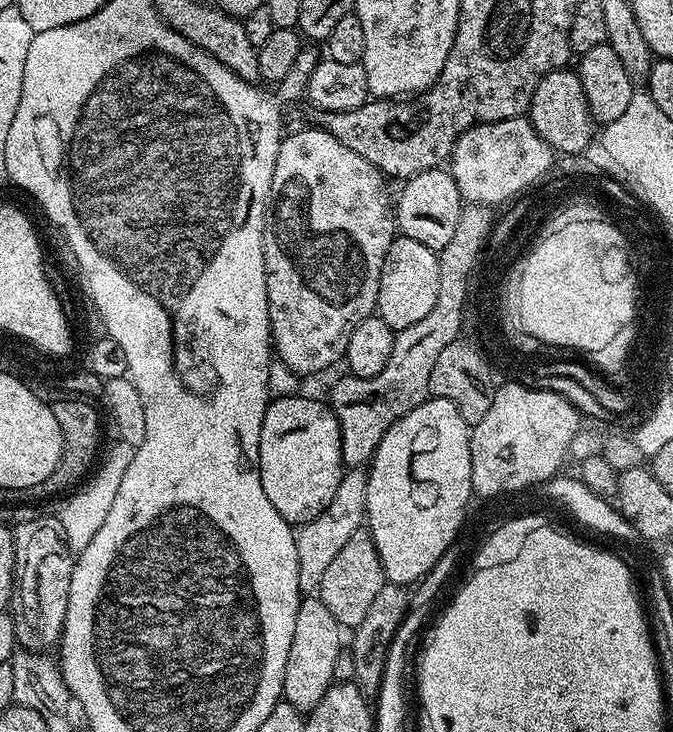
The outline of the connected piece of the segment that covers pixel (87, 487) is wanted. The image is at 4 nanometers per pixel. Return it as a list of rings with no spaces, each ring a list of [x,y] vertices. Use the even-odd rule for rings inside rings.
[[[117,439],[115,443],[108,453],[107,451],[103,453],[95,471],[75,491],[59,501],[61,504],[58,519],[64,531],[64,540],[74,554],[86,550],[86,546],[90,546],[90,538],[94,538],[94,534],[98,534],[98,530],[102,527],[102,522],[106,522],[106,514],[110,514],[110,506],[114,506],[114,497],[118,495],[118,486],[122,486],[126,469],[130,467],[130,462],[134,462],[136,445],[121,439]]]

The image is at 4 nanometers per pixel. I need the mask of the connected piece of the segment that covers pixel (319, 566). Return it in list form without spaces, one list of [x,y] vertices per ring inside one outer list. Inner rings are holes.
[[[364,468],[347,469],[343,478],[338,482],[338,490],[334,490],[334,498],[330,498],[330,506],[326,506],[326,510],[322,510],[322,514],[318,514],[318,518],[314,518],[296,532],[298,582],[301,593],[312,594],[319,589],[322,574],[326,574],[330,562],[334,562],[338,550],[342,550],[342,546],[346,546],[350,534],[361,531],[365,527],[367,481],[368,474]]]

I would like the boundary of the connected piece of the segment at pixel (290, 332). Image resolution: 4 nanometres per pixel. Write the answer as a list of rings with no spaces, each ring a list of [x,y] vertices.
[[[311,126],[311,127],[312,127],[312,128],[304,128],[304,129],[302,129],[302,130],[301,130],[301,132],[292,132],[292,133],[290,133],[290,134],[289,134],[289,136],[288,136],[288,133],[287,133],[287,135],[285,135],[285,136],[284,136],[284,137],[283,137],[283,139],[281,139],[281,141],[280,141],[280,149],[279,149],[279,150],[278,150],[278,158],[277,158],[277,159],[276,159],[276,161],[275,161],[275,162],[274,162],[274,174],[273,174],[273,175],[272,175],[272,195],[271,195],[271,197],[270,197],[270,215],[269,215],[269,216],[268,216],[268,217],[267,217],[267,220],[266,220],[266,223],[265,223],[265,226],[264,226],[264,269],[265,269],[265,270],[266,270],[266,290],[267,290],[267,291],[268,291],[268,313],[269,313],[269,314],[270,314],[270,326],[271,326],[271,327],[272,327],[272,347],[273,347],[273,349],[274,349],[274,356],[275,356],[275,359],[276,359],[276,360],[277,360],[277,361],[279,361],[279,363],[282,363],[282,364],[284,364],[284,365],[285,365],[285,367],[287,367],[287,368],[288,368],[288,369],[289,369],[289,371],[291,371],[291,372],[292,372],[292,373],[295,373],[295,374],[296,374],[296,376],[297,376],[297,377],[300,377],[300,378],[303,378],[303,376],[312,376],[312,375],[314,375],[314,374],[315,374],[315,372],[324,372],[324,371],[326,371],[326,370],[327,370],[327,368],[328,368],[328,367],[330,367],[330,366],[331,366],[331,364],[336,364],[336,363],[338,363],[338,362],[339,362],[339,363],[341,363],[341,361],[343,361],[343,360],[344,360],[344,351],[345,351],[345,350],[346,350],[346,346],[347,346],[347,345],[348,345],[348,343],[349,343],[349,342],[350,342],[350,334],[354,334],[354,330],[355,330],[355,329],[356,329],[356,324],[357,324],[357,323],[358,323],[358,322],[362,322],[362,321],[363,321],[363,320],[365,320],[365,319],[366,319],[366,317],[368,317],[368,316],[371,316],[371,315],[373,315],[373,313],[375,313],[375,312],[376,312],[376,311],[377,311],[377,307],[376,307],[376,299],[377,299],[377,298],[378,298],[378,286],[379,286],[379,285],[380,285],[380,275],[381,275],[381,274],[382,274],[382,262],[383,262],[383,261],[384,261],[384,259],[385,259],[385,258],[386,258],[386,254],[387,254],[387,253],[388,253],[388,251],[389,251],[389,250],[390,250],[390,246],[391,246],[391,245],[392,245],[392,242],[393,242],[393,240],[395,240],[395,239],[396,239],[396,237],[397,237],[397,235],[398,235],[398,229],[397,229],[397,226],[396,226],[396,222],[395,222],[395,219],[394,219],[394,208],[393,208],[393,205],[392,205],[392,204],[391,204],[391,203],[390,203],[390,196],[389,196],[389,200],[388,200],[388,192],[387,192],[387,190],[386,190],[386,189],[384,189],[384,183],[386,183],[386,177],[385,177],[385,175],[384,175],[384,173],[383,173],[383,172],[380,172],[380,171],[379,171],[379,170],[378,170],[378,169],[376,169],[376,168],[375,168],[375,166],[373,166],[373,164],[371,164],[371,163],[370,163],[370,162],[366,162],[366,158],[358,158],[358,154],[354,154],[354,150],[346,150],[346,146],[342,146],[342,142],[338,142],[338,138],[334,138],[334,137],[333,137],[333,136],[332,136],[332,135],[330,135],[330,133],[328,133],[328,131],[327,131],[327,130],[326,130],[326,129],[325,129],[325,128],[321,128],[321,127],[319,127],[319,126]]]

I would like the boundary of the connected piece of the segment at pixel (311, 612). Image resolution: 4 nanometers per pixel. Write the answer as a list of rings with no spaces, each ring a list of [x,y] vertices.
[[[319,598],[301,599],[294,618],[294,638],[290,641],[290,654],[286,654],[283,699],[302,714],[312,711],[334,683],[334,662],[340,657],[342,625],[326,610]]]

